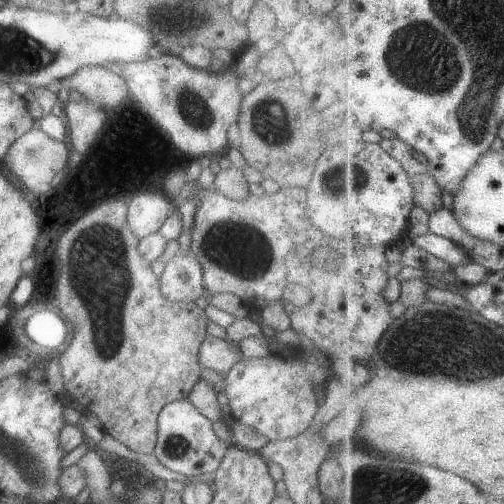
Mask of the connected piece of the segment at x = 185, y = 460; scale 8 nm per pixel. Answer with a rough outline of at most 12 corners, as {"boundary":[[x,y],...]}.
{"boundary":[[188,399],[158,413],[153,457],[211,476],[228,450]]}

